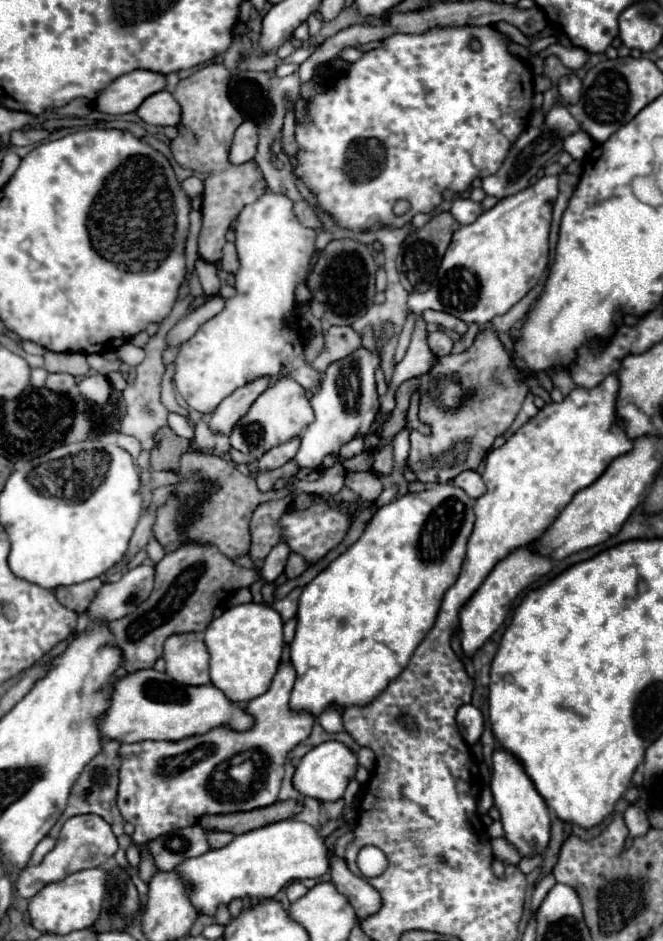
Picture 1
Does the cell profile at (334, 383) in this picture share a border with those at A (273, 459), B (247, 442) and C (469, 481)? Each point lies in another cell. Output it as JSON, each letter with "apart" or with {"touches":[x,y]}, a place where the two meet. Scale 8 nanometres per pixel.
{"A":{"touches":[299,446]},"B":{"touches":[313,414]},"C":"apart"}

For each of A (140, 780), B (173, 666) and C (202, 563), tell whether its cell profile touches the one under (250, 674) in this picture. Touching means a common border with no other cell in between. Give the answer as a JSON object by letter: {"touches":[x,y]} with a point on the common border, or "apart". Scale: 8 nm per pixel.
{"A":{"touches":[268,688]},"B":{"touches":[209,657]},"C":{"touches":[206,626]}}

